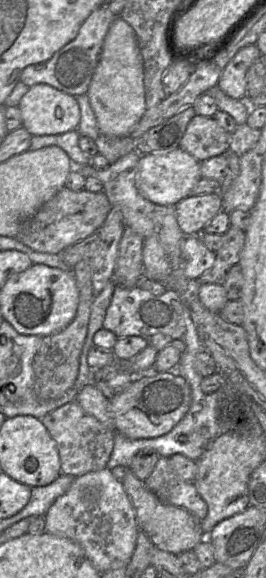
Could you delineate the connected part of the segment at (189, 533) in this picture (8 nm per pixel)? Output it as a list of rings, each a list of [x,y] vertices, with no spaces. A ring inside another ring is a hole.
[[[129,468],[121,483],[135,508],[139,530],[160,550],[179,555],[182,552],[193,550],[206,537],[201,528],[201,521],[196,516],[185,508],[161,501]]]

